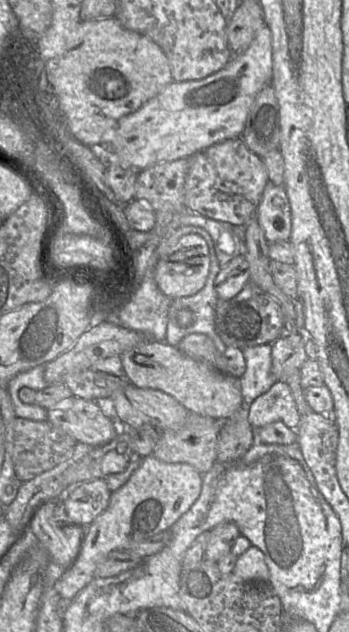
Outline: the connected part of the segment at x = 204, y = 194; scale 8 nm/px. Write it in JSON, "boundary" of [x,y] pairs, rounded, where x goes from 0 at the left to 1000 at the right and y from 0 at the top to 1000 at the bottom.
{"boundary":[[[691,218],[628,225],[547,247],[527,291],[527,324],[576,340],[702,358],[731,342],[771,286],[751,250],[719,241]]]}

